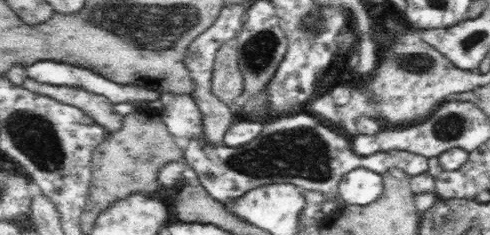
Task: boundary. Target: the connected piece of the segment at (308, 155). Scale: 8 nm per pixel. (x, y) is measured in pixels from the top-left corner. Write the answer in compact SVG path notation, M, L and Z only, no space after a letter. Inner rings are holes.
M307 112L283 116L269 123L262 126L257 139L239 147L213 145L205 139L205 132L192 137L184 141L185 160L182 162L194 170L198 183L221 203L238 199L259 186L291 183L300 190L321 193L323 202L319 205L325 215L341 208L338 184L344 174L355 168L371 169L376 173L385 172L387 168L400 168L412 177L428 171L428 158L408 150L379 150L375 154L361 156L352 149L352 142L345 136L323 126Z

